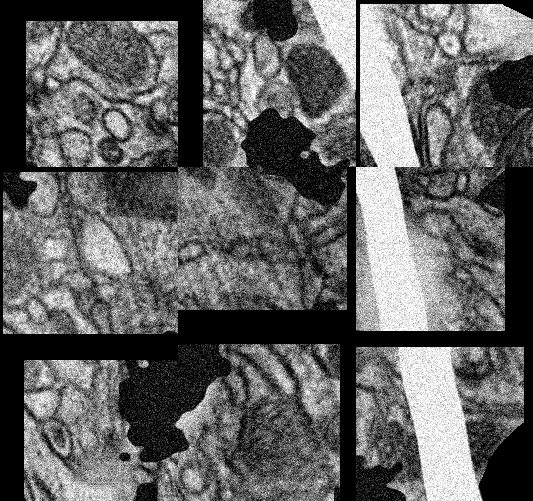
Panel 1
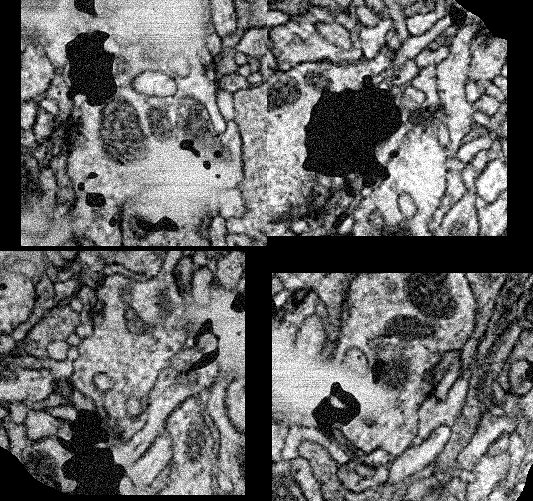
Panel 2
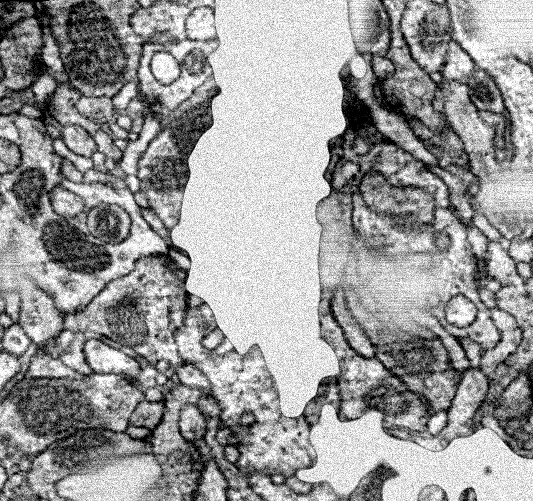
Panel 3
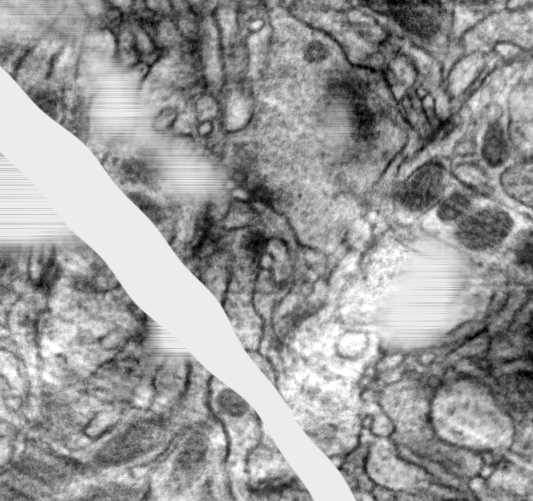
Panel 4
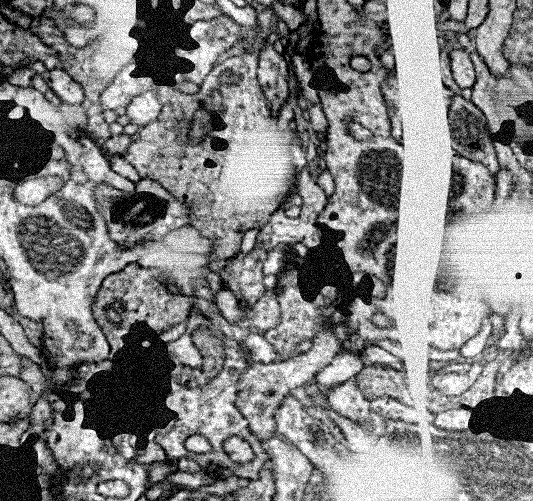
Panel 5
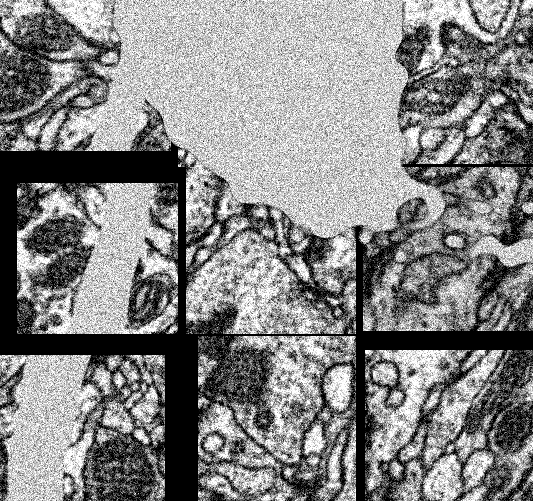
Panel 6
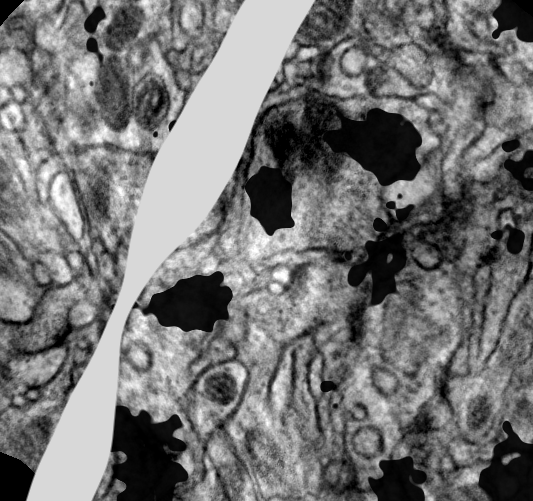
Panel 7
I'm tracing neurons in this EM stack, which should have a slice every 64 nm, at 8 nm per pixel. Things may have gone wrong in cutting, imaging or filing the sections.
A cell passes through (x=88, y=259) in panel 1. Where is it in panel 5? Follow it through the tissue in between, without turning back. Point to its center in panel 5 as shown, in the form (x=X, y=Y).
(x=298, y=156)

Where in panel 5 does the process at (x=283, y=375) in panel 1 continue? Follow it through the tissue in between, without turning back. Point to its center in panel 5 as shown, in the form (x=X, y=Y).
(x=345, y=398)

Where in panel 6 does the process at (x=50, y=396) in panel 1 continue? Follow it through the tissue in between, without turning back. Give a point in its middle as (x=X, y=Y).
(x=475, y=469)

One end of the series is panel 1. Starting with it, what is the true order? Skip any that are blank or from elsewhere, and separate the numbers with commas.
1, 3, 7, 6, 4, 2, 5

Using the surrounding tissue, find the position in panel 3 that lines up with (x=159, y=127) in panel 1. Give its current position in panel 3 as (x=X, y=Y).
(x=152, y=110)

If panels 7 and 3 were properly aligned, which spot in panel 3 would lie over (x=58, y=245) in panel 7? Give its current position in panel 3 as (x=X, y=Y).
(x=130, y=397)

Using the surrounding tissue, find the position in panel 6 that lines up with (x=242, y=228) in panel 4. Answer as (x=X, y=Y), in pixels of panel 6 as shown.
(x=331, y=266)

